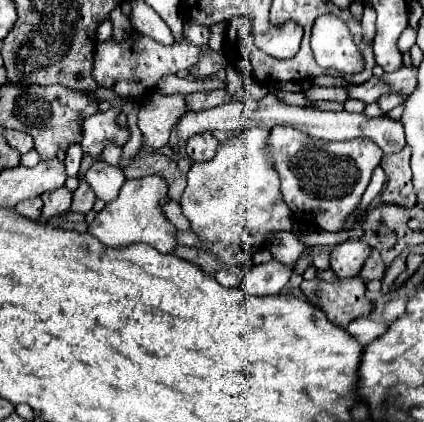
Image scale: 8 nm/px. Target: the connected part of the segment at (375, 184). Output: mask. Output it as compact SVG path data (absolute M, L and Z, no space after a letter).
M377 168L375 174L373 174L373 178L371 178L369 188L365 190L365 194L363 194L363 198L361 198L361 202L365 202L365 208L369 208L371 200L383 190L383 184L385 184L385 172L383 172L383 168Z

